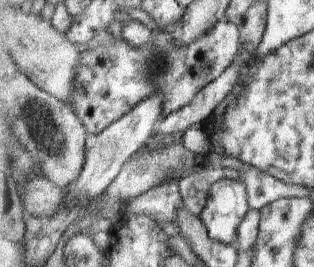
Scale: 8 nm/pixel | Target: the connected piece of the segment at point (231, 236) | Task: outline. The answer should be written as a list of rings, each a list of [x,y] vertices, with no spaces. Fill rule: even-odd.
[[[224,178],[213,185],[201,217],[215,240],[232,244],[252,209],[248,186],[243,181]]]

